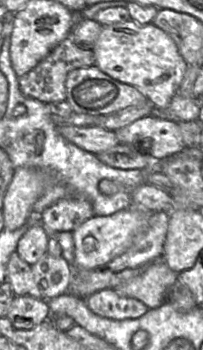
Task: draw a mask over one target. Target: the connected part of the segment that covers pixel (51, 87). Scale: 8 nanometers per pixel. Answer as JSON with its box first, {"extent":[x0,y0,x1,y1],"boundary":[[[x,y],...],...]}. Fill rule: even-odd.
{"extent":[19,29,94,103],"boundary":[[[72,29],[33,69],[19,77],[19,89],[24,96],[44,103],[64,101],[67,74],[74,69],[94,64],[94,52],[75,44]]]}

